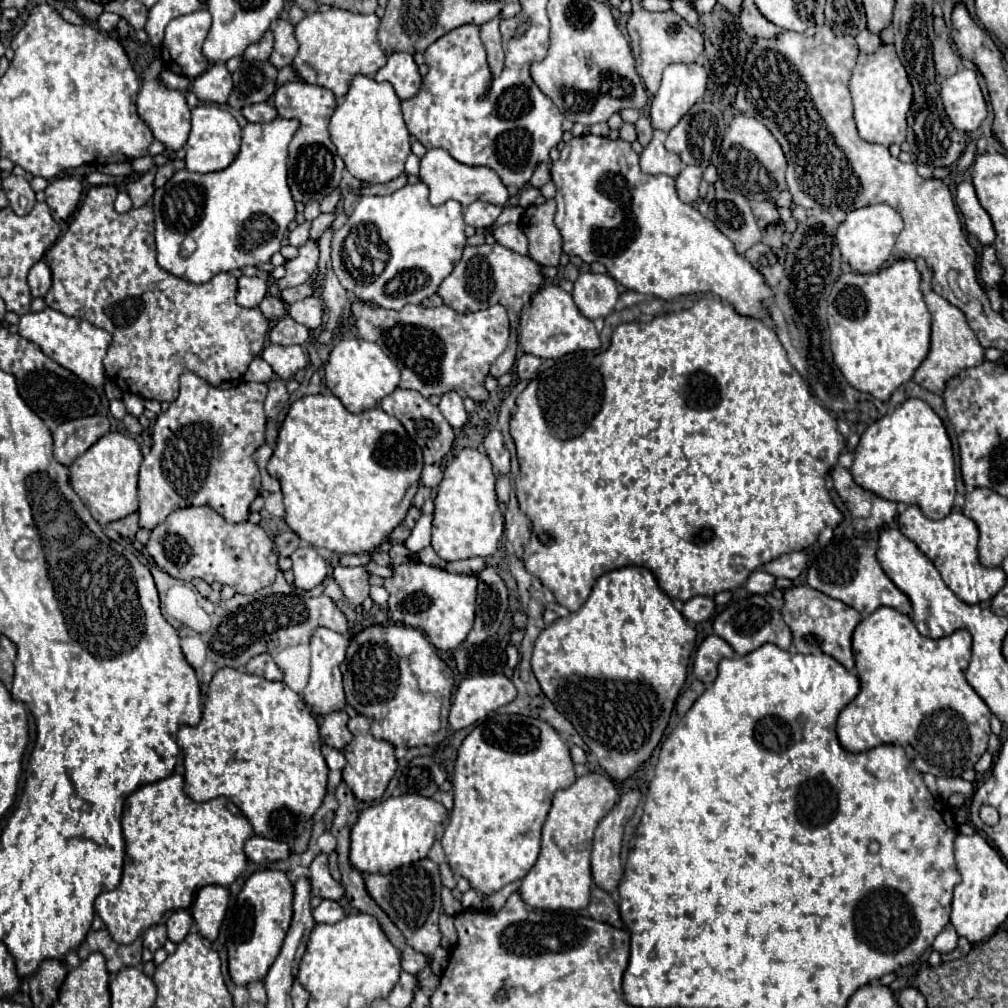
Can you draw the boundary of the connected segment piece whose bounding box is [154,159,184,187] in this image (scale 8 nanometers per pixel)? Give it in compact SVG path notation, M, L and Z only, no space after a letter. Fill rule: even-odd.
M168 161L166 165L158 167L158 173L156 173L156 179L154 179L154 187L162 187L178 169L184 169L184 161Z

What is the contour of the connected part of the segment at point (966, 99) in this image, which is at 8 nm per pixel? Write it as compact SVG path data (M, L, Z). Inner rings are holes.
M962 69L956 75L948 77L942 85L942 99L946 113L958 131L976 131L988 115L976 71Z

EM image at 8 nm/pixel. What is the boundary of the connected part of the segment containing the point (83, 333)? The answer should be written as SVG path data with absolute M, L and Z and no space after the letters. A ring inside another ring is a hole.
M46 307L38 313L30 311L22 315L18 321L18 333L24 339L34 341L50 359L54 359L56 363L84 379L84 383L88 383L90 387L100 387L106 383L106 371L102 361L112 341L112 335L108 335L108 331L88 323L86 319L74 319L52 307Z

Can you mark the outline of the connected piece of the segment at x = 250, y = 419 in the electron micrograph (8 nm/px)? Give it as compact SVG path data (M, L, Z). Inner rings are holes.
M192 371L180 375L180 395L170 403L168 411L160 413L152 425L152 451L144 457L140 467L140 527L154 529L160 525L168 513L190 507L190 505L208 505L228 523L244 523L250 515L250 503L260 493L260 471L254 461L256 449L264 443L266 417L264 417L264 399L268 387L264 383L240 383L230 389L220 389L206 383ZM212 427L220 427L218 439L212 443Z

